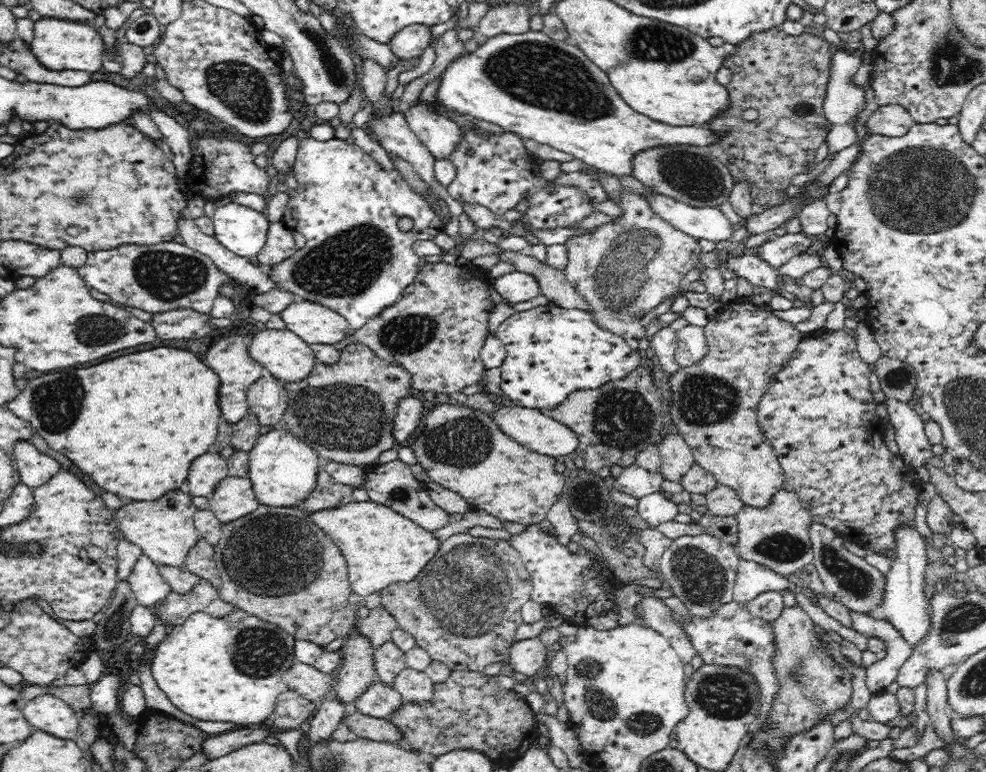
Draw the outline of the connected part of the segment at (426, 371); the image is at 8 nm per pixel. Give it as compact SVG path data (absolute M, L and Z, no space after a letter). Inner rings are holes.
M445 261L438 263L425 263L420 267L418 271L417 278L413 282L414 291L406 296L403 296L399 301L394 304L388 305L380 314L373 316L362 328L353 331L354 338L358 340L358 343L362 343L368 349L374 351L374 355L394 366L402 367L404 370L408 371L410 375L410 384L414 391L428 392L431 390L435 393L447 394L447 396L454 396L456 393L460 392L463 388L470 384L480 385L483 380L483 372L485 371L485 366L483 365L480 352L482 346L484 346L484 340L489 330L489 316L490 310L492 310L492 299L488 295L488 281L484 277L483 271L476 269L474 266L468 268L460 267L458 264L450 265Z

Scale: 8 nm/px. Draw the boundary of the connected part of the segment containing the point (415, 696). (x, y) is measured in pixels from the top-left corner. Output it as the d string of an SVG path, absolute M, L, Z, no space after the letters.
M406 667L398 673L393 688L401 695L404 703L422 704L431 701L434 697L435 684L425 671Z

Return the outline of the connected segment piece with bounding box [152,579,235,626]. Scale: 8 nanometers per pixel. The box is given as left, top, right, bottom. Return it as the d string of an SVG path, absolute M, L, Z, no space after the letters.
M200 579L200 582L188 594L179 595L172 592L166 600L152 609L159 621L174 626L180 626L195 612L205 612L210 616L222 618L235 610L232 604L224 602L219 597L219 589L204 579Z

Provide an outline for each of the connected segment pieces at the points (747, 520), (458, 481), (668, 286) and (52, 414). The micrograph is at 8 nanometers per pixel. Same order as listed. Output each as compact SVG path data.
M780 490L773 496L769 507L754 508L744 505L736 516L738 520L738 543L735 547L740 560L750 560L766 566L781 575L794 574L813 562L810 535L812 515L802 508L794 492Z
M434 402L434 408L426 412L426 416L422 420L422 433L416 436L416 440L410 444L411 450L414 452L416 457L416 464L419 465L426 473L427 477L436 482L440 487L454 491L464 499L464 502L468 503L470 509L486 511L489 515L492 515L502 522L516 522L516 524L524 524L526 526L538 524L542 522L544 518L547 518L547 512L550 507L556 502L558 496L564 493L565 489L565 477L563 474L559 474L555 470L556 459L552 456L541 455L538 452L533 452L531 449L526 448L520 444L520 442L514 440L514 438L504 434L500 431L500 427L496 425L493 414L484 413L480 410L470 409L470 406L466 404L441 404Z
M623 188L618 196L609 199L620 207L622 215L611 216L612 222L602 223L596 228L570 236L564 242L568 264L563 273L590 304L596 324L621 336L633 349L639 349L638 341L645 337L640 318L660 306L668 296L678 290L680 280L700 262L702 249L697 238L680 232L652 211L647 196L639 195L630 188Z
M166 346L98 366L74 368L28 381L16 399L6 404L6 409L26 420L52 450L66 456L102 491L115 494L124 502L158 500L167 492L178 490L188 480L192 461L208 454L216 441L221 417L218 375L192 352Z

